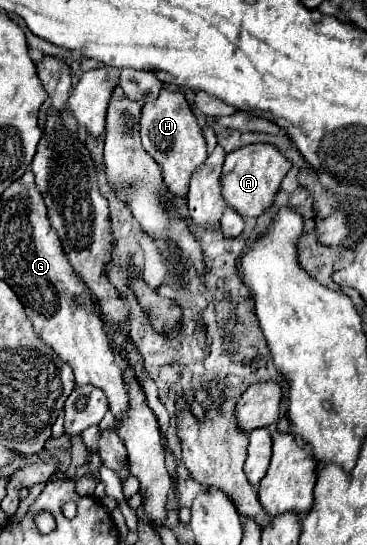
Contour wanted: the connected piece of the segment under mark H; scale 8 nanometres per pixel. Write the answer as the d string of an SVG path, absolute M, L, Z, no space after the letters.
M166 90L158 94L156 100L142 106L140 116L140 136L144 150L160 164L166 188L174 196L186 196L188 182L192 172L206 160L206 140L202 136L202 128L192 114L190 104L186 102L186 96L178 90Z

